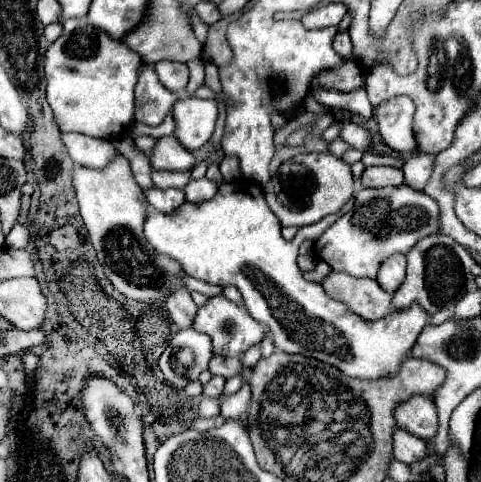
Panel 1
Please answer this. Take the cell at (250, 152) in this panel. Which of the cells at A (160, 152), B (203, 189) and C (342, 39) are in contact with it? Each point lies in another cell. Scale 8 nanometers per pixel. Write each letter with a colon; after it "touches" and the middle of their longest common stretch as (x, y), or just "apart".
A: apart
B: apart
C: touches (336, 51)

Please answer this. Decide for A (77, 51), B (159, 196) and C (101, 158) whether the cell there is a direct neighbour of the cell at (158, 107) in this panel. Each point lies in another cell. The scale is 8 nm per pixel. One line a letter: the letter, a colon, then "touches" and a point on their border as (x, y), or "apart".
A: touches (134, 91)
B: apart
C: apart

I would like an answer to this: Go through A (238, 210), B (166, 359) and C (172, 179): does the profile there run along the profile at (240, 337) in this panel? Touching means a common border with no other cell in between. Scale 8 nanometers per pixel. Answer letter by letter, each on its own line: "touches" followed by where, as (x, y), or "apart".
A: touches (254, 318)
B: touches (207, 334)
C: apart

